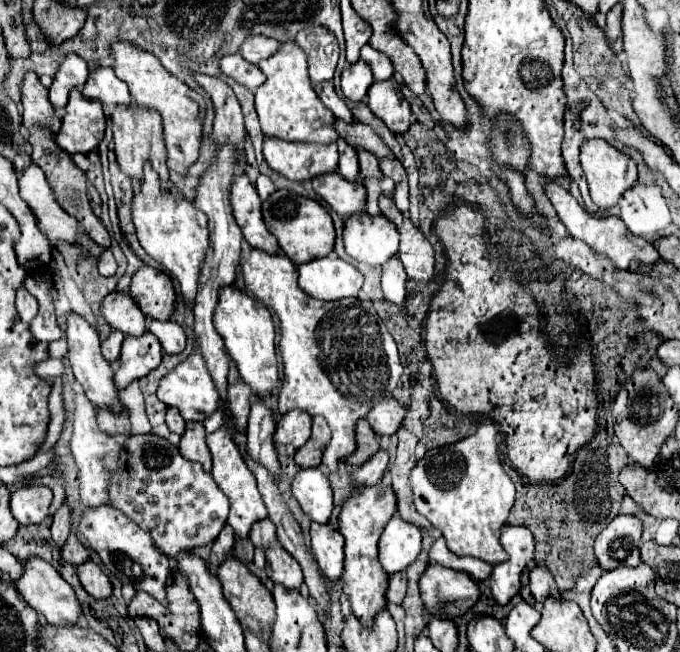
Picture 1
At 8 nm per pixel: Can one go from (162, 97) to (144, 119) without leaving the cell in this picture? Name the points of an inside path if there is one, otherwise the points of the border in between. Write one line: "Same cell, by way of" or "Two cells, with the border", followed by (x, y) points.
Two cells, with the border (133, 103), (141, 107), (141, 109), (156, 111), (159, 117), (161, 117), (162, 126), (164, 126), (164, 142), (166, 142), (166, 166)

